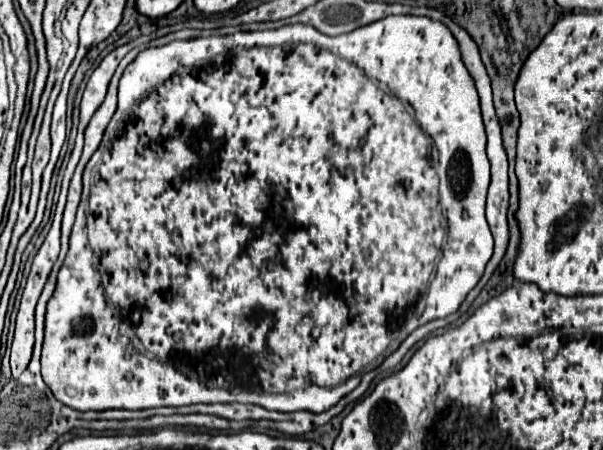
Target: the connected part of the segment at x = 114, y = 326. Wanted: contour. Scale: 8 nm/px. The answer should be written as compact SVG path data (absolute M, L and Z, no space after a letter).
M386 16L374 24L362 26L350 34L340 34L340 36L326 36L326 34L320 34L316 28L306 26L306 24L294 24L294 26L282 26L282 28L273 30L262 30L262 32L234 32L228 36L174 40L174 42L160 46L160 48L146 48L136 56L134 62L130 62L126 66L126 70L120 78L118 110L112 116L112 120L104 132L102 144L97 151L102 151L102 156L101 153L95 152L83 172L81 202L70 234L68 253L60 272L58 272L56 290L54 290L54 294L46 306L46 328L44 328L44 346L42 346L44 382L48 384L52 394L62 404L66 404L74 410L82 410L82 412L84 410L144 410L144 408L162 408L162 406L242 402L242 404L258 404L266 410L276 410L276 412L307 410L313 413L322 413L337 404L338 400L342 396L346 396L350 390L354 390L360 384L360 378L364 372L370 372L382 364L386 354L390 354L390 338L392 338L392 346L396 350L402 344L402 340L408 336L410 330L414 330L414 328L418 328L430 320L444 318L455 313L464 302L464 298L468 296L468 292L482 278L484 266L492 256L492 234L490 234L488 222L484 218L486 190L490 184L490 162L486 156L486 134L484 134L484 124L482 124L482 114L480 114L480 104L478 104L478 92L474 86L474 78L470 76L470 72L462 60L460 46L452 38L450 28L446 28L446 24L430 20L430 18Z

